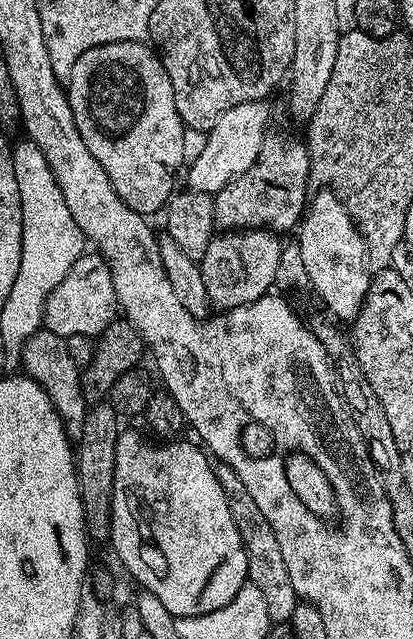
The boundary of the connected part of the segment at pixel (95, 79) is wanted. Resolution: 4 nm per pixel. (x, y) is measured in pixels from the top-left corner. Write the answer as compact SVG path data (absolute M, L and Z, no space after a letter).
M121 39L88 49L88 53L80 53L76 65L72 65L68 82L64 90L76 129L80 129L84 145L88 145L88 153L92 153L92 157L100 161L104 173L108 173L124 205L143 213L161 212L175 194L174 174L183 166L184 124L180 113L176 113L172 81L168 81L168 73L153 46L136 39Z

